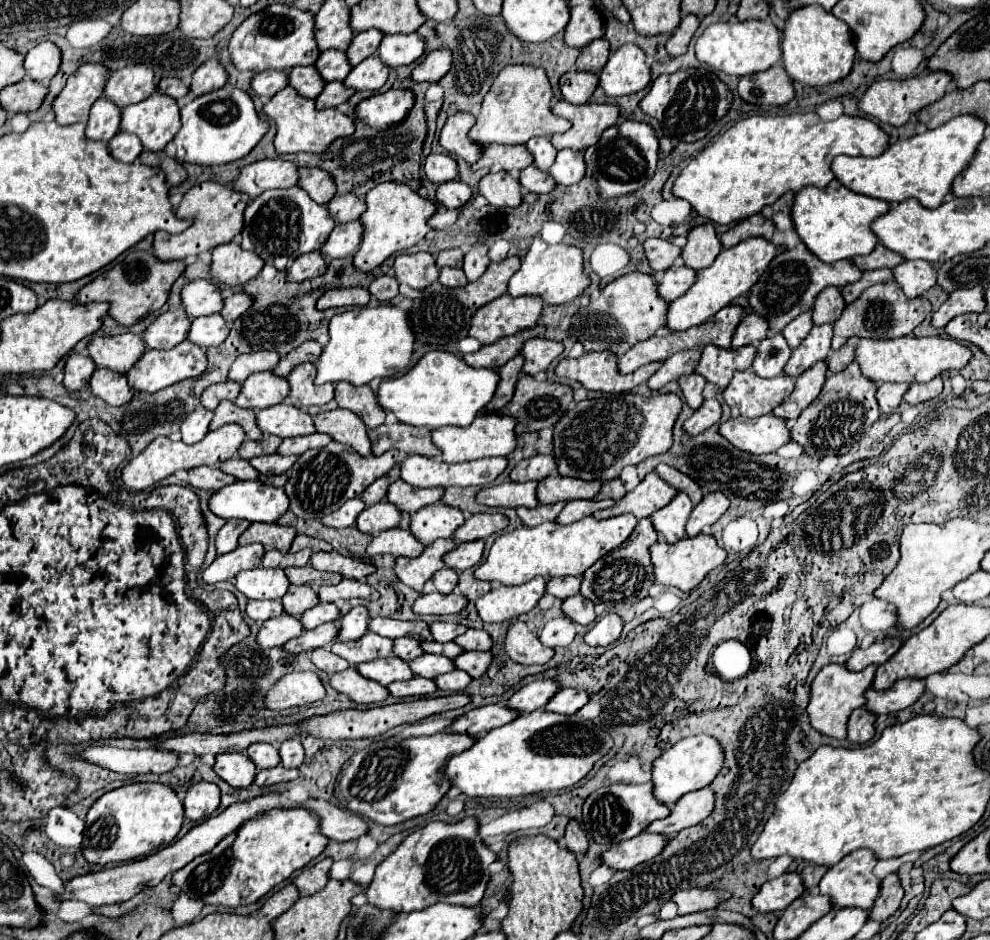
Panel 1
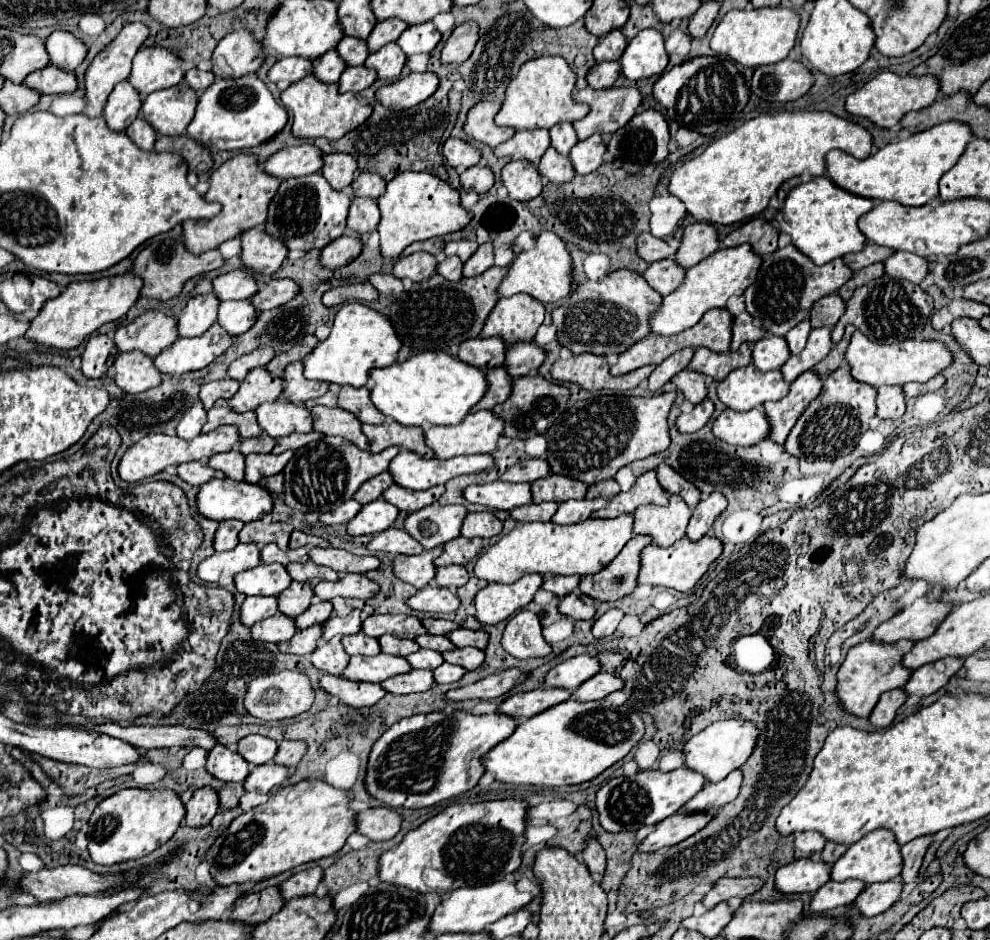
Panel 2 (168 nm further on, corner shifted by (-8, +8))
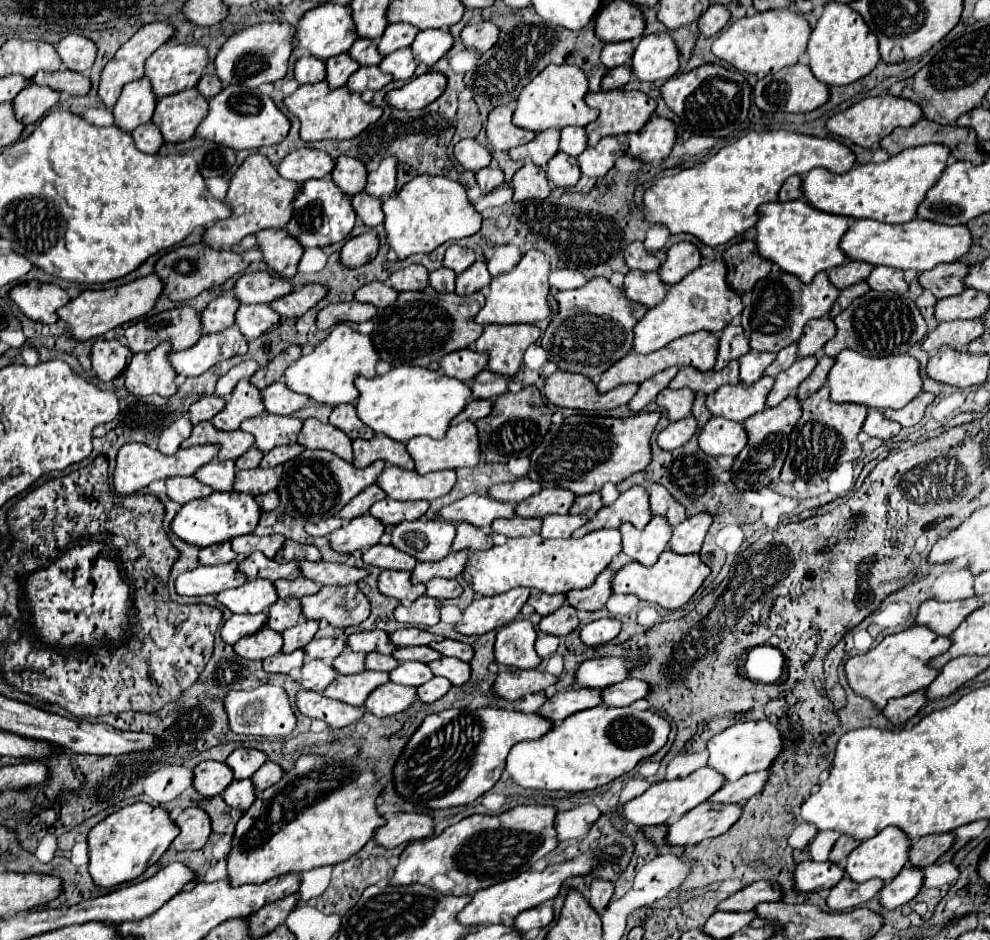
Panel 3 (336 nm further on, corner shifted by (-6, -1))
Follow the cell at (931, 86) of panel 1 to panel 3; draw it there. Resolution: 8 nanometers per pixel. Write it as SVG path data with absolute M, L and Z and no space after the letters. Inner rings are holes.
M878 95L878 97L866 97L858 103L854 103L852 107L832 115L828 119L826 127L828 127L828 131L868 149L868 147L876 147L886 135L890 135L894 131L894 127L910 127L920 117L922 117L922 109L914 101L904 99L904 97L894 97L894 95Z

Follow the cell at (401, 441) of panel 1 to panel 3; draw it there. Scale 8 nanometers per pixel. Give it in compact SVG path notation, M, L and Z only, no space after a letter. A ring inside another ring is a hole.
M374 437L374 439L356 439L354 441L354 465L368 467L376 459L384 459L390 465L398 465L402 469L414 469L414 461L406 451L404 443L398 443L390 437Z

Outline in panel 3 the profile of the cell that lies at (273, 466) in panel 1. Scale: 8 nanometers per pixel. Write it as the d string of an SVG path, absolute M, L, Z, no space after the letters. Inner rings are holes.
M282 465L276 467L254 467L254 469L244 469L236 473L236 481L234 481L234 491L240 493L248 493L252 497L268 493L272 489L278 487L282 477Z

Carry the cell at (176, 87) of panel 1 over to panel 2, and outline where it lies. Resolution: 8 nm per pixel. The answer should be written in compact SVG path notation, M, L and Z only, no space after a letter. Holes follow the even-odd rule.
M188 70L184 80L188 82L190 88L194 88L196 92L204 92L204 88L208 88L212 82L214 82L214 74L212 72L202 72L202 70Z

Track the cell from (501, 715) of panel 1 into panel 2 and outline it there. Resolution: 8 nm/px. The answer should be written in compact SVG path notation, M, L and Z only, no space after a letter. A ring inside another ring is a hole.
M538 688L530 692L520 692L506 698L504 704L500 706L500 712L522 722L536 716L538 712L544 712L546 708L566 702L570 696L572 696L572 690L566 690L566 688Z

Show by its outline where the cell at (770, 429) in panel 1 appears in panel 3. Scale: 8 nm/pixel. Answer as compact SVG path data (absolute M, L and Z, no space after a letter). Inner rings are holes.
M712 417L700 431L698 445L704 453L714 457L732 455L736 457L748 443L748 433L742 423L728 421L724 417Z

